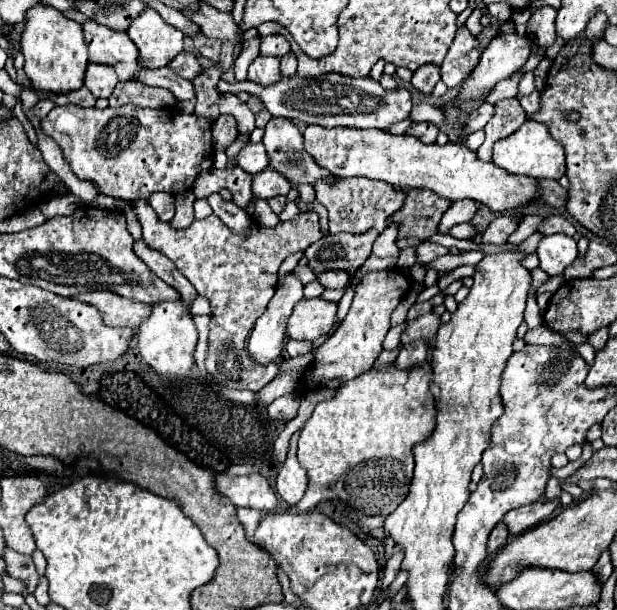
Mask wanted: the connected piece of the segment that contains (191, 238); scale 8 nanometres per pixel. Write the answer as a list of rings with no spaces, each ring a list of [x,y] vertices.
[[[133,200],[133,212],[143,226],[143,240],[149,248],[165,254],[177,270],[195,286],[195,290],[211,302],[209,322],[209,352],[207,372],[209,374],[233,374],[227,380],[229,388],[237,390],[261,390],[271,382],[279,370],[279,364],[251,366],[245,342],[275,294],[277,270],[281,262],[297,252],[303,252],[321,238],[319,218],[315,212],[303,212],[289,222],[281,222],[275,228],[265,228],[253,222],[253,230],[247,236],[233,234],[215,214],[203,220],[195,220],[185,230],[175,230],[161,222],[147,200]]]

